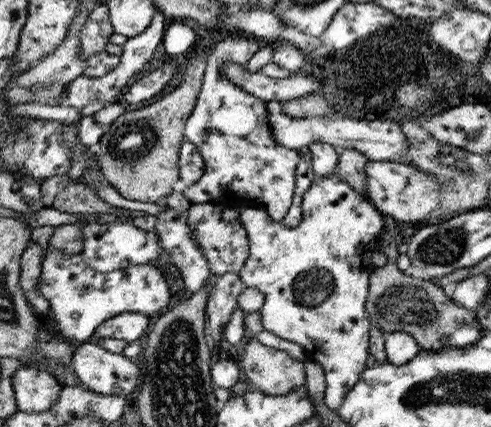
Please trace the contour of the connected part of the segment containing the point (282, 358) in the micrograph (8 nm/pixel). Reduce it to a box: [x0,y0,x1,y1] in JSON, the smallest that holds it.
[240,337,306,395]

